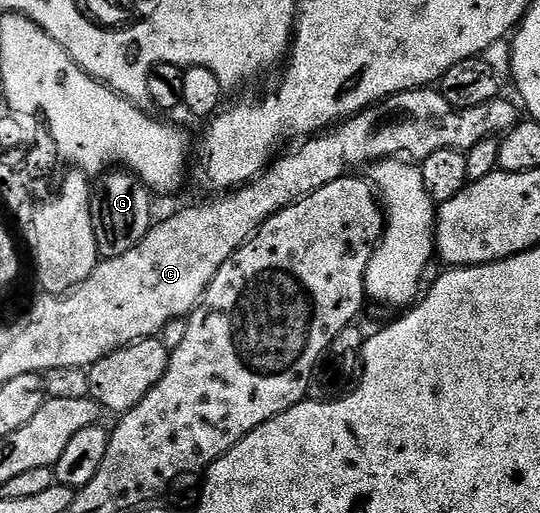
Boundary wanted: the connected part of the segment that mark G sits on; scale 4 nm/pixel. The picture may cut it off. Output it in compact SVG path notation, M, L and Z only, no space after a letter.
M111 170L98 179L92 193L91 215L102 259L124 255L147 235L155 220L151 198L152 191L130 171Z

